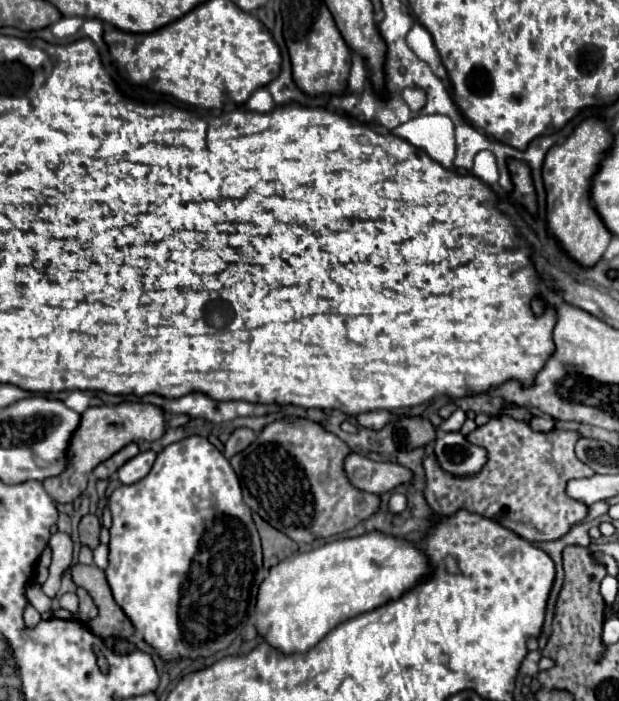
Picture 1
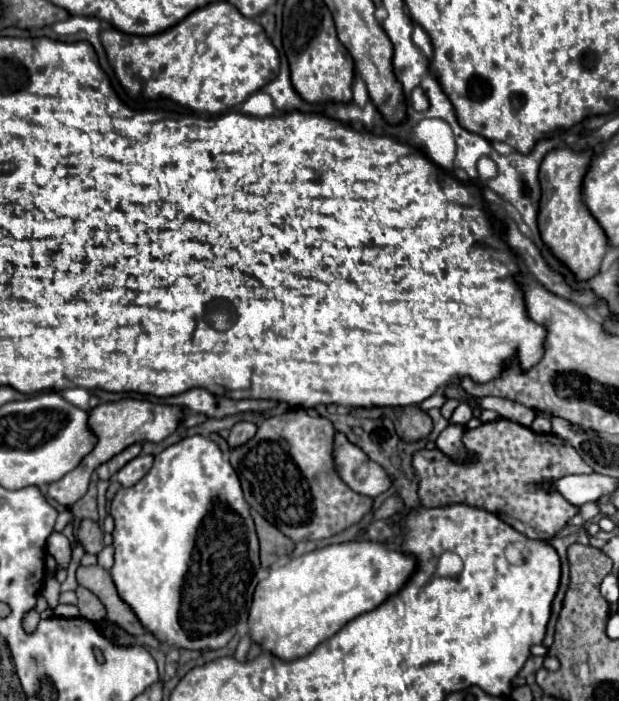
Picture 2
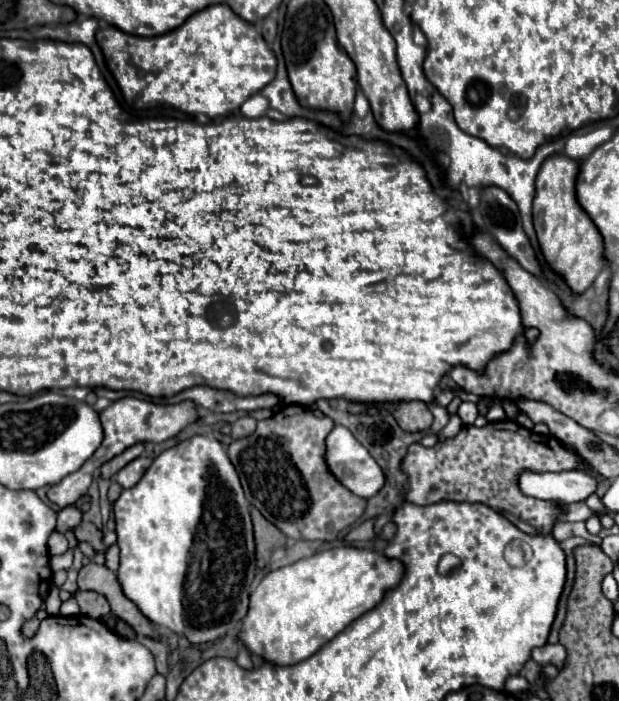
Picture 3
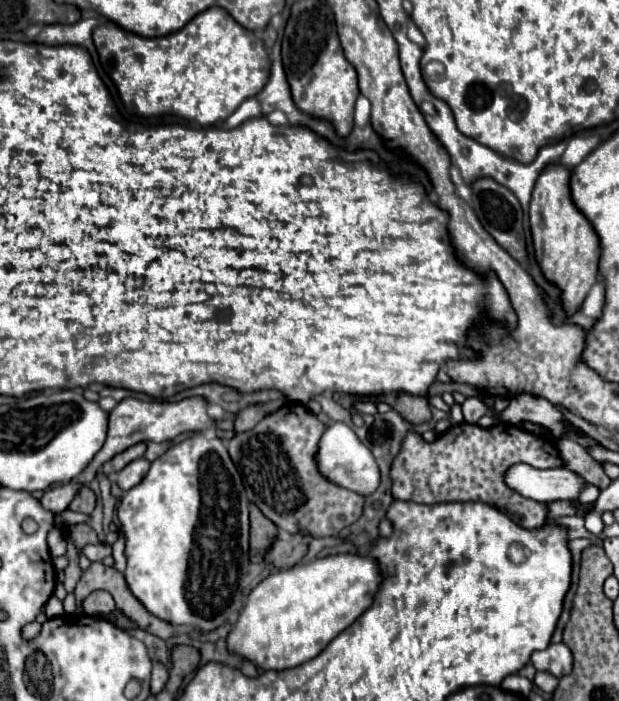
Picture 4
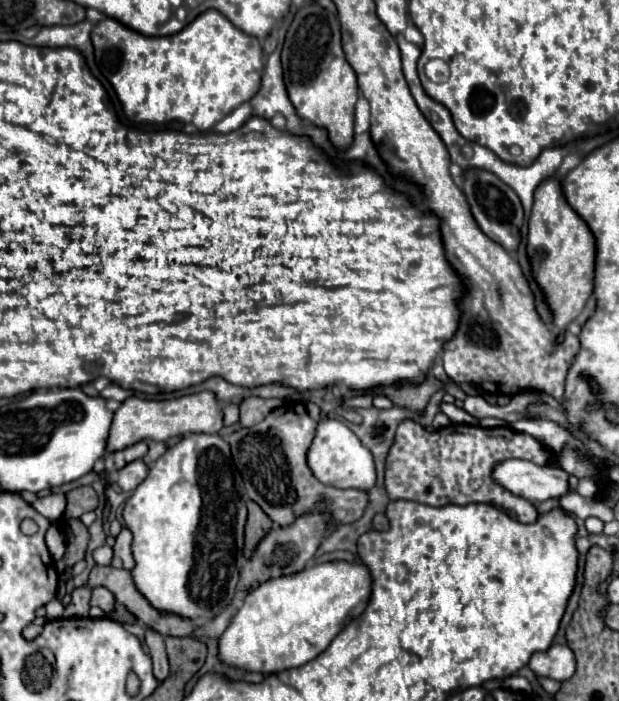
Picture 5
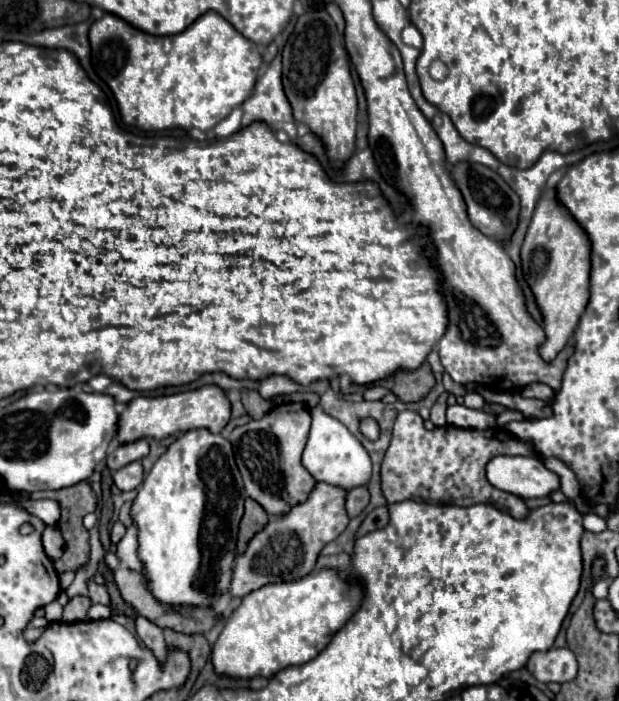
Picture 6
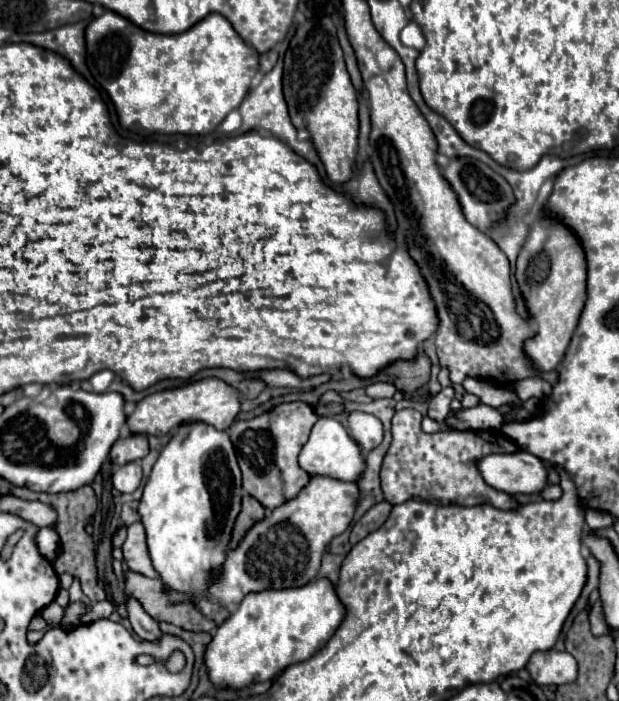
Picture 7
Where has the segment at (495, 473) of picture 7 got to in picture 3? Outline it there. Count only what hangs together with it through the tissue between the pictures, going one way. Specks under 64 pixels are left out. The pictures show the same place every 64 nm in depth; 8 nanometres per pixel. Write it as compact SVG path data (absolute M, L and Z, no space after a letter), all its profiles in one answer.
M524 470L518 476L518 486L526 496L570 504L582 502L592 492L596 492L596 478L592 478L582 470L568 470L568 472Z

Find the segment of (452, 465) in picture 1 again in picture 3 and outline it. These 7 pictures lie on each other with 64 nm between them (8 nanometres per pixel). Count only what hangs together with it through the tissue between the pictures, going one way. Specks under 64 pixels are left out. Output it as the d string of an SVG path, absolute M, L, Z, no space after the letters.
M452 414L452 416L450 416L450 422L448 422L446 428L438 434L438 438L440 438L440 440L446 440L446 438L450 438L450 436L456 436L460 428L462 428L460 416L458 416L458 414Z

